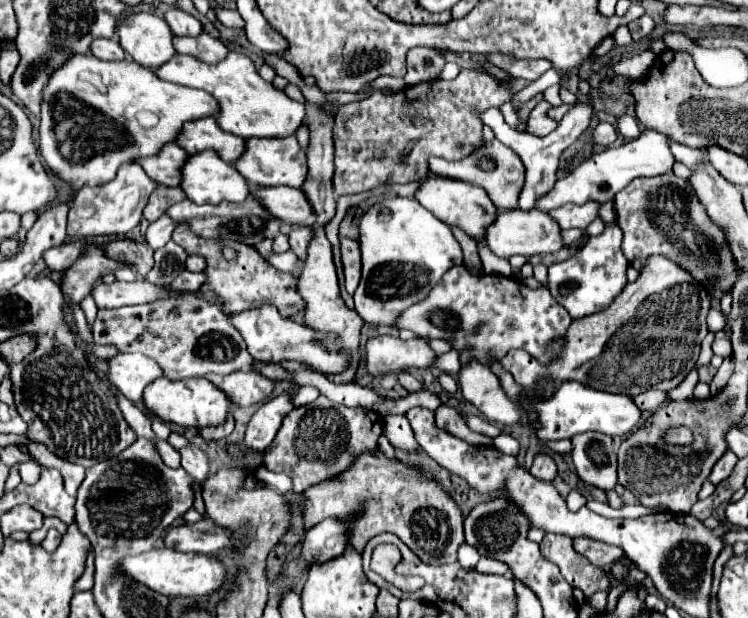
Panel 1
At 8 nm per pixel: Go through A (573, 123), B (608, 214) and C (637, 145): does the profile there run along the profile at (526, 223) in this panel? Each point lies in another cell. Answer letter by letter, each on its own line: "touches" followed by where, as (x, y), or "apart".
A: touches (525, 210)
B: apart
C: touches (541, 210)

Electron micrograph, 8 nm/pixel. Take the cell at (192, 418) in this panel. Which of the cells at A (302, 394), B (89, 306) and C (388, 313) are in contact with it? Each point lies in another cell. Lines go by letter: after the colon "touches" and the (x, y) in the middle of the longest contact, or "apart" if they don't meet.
A: apart
B: apart
C: apart

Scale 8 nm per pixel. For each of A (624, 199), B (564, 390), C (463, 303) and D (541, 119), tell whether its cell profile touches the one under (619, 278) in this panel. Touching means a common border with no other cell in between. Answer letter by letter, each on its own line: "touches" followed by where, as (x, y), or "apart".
A: touches (621, 243)
B: apart
C: touches (559, 303)
D: apart

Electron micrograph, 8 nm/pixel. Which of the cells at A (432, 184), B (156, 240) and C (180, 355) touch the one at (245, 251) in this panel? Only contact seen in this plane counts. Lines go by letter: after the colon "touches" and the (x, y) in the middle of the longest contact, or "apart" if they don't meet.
A: apart
B: touches (173, 231)
C: touches (224, 311)

